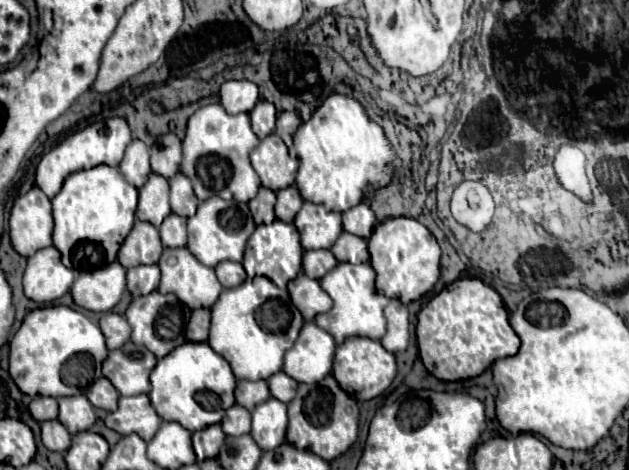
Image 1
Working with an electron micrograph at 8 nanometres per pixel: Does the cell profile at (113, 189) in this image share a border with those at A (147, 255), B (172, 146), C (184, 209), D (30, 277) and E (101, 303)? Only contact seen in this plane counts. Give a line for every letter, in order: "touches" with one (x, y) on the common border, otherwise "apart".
A: touches (124, 239)
B: apart
C: apart
D: touches (62, 261)
E: touches (96, 269)

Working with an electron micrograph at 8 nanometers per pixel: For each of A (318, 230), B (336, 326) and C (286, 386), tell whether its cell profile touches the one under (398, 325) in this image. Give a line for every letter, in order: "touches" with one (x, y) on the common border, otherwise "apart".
A: apart
B: touches (385, 319)
C: apart

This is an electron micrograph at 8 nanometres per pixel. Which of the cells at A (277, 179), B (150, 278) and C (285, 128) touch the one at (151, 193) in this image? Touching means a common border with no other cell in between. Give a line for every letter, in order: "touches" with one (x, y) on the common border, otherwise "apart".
A: apart
B: apart
C: apart

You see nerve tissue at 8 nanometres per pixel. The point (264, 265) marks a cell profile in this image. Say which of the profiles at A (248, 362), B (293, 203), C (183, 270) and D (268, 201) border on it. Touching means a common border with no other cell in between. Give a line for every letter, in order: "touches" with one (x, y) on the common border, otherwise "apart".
A: touches (268, 280)
B: touches (284, 221)
C: apart
D: touches (267, 223)

